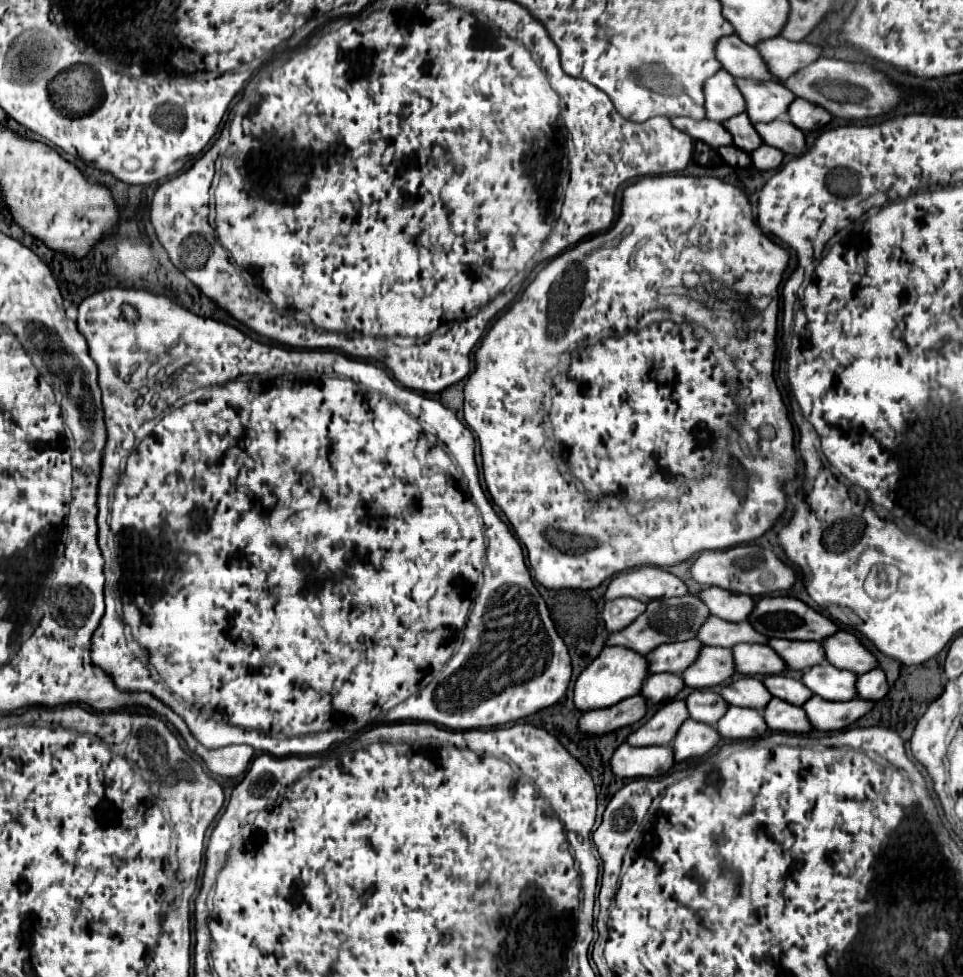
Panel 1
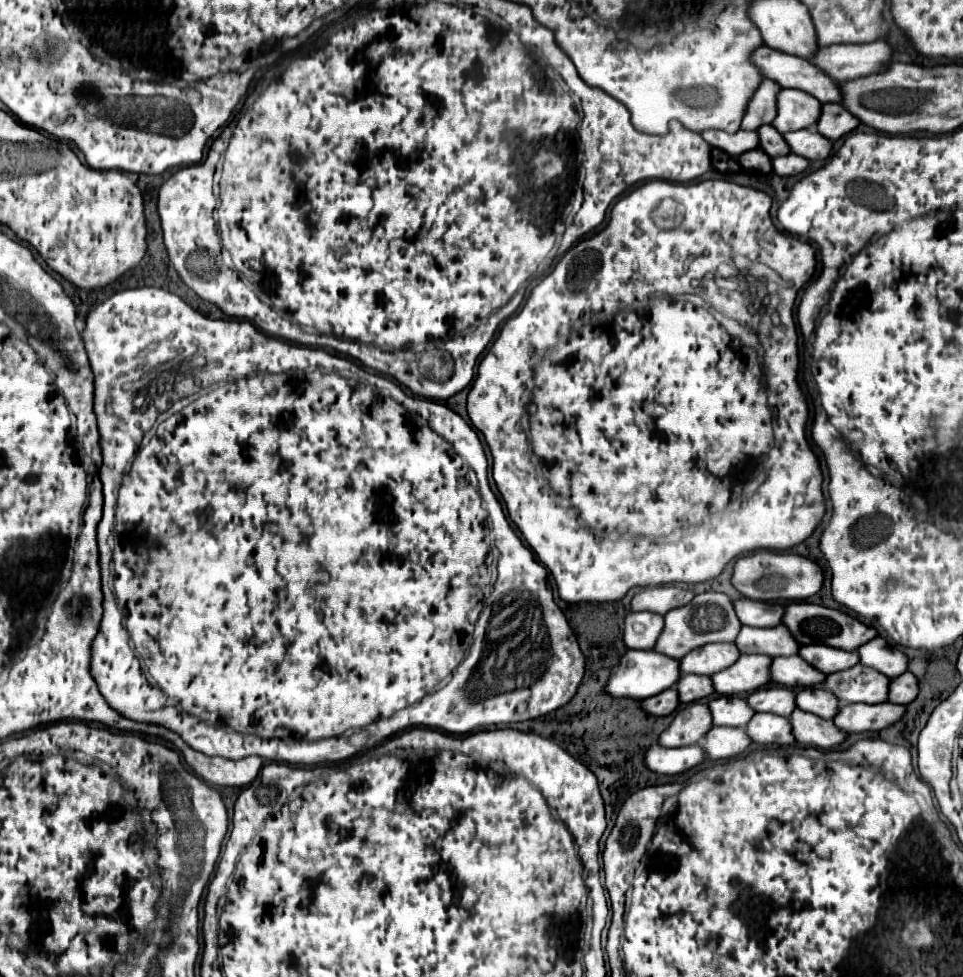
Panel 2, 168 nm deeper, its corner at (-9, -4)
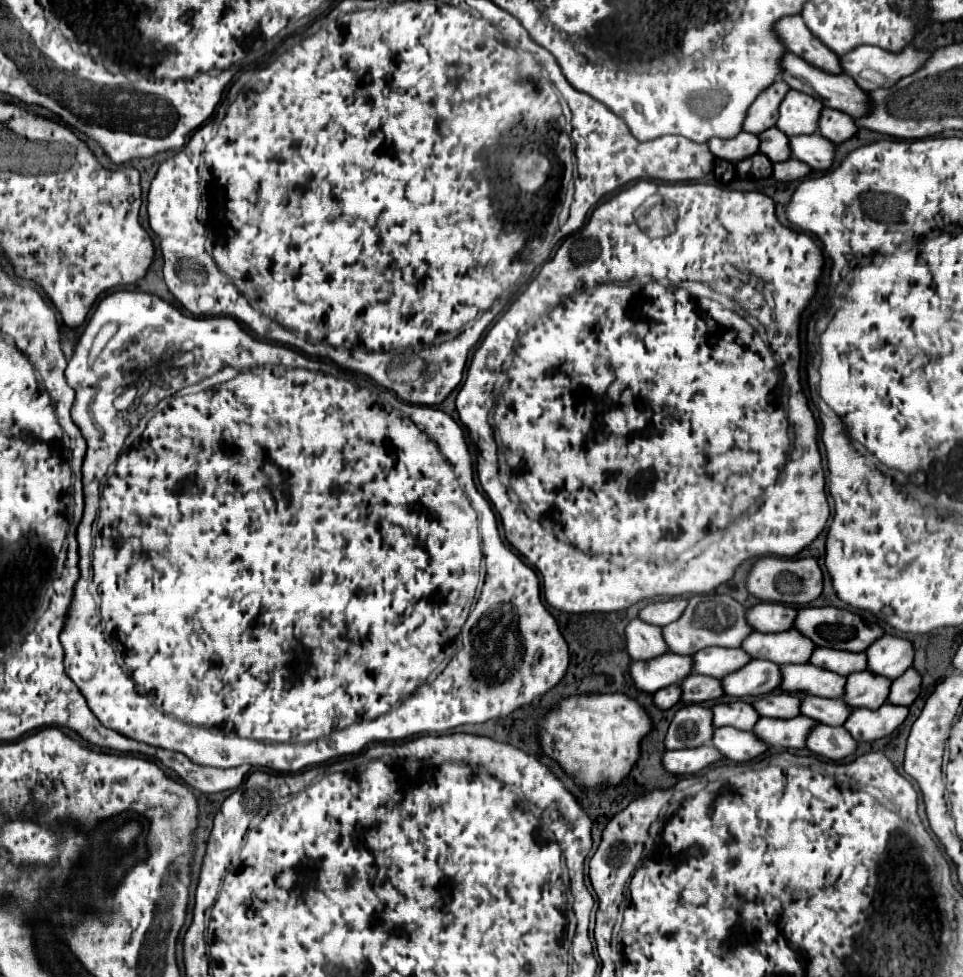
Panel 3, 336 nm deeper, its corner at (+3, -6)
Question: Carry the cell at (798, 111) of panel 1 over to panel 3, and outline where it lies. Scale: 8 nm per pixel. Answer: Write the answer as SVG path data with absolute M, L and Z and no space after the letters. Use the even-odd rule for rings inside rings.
M828 107L822 111L820 135L830 139L832 143L836 143L836 145L844 143L852 135L856 135L856 131L858 131L858 125L856 125L856 121L850 115L840 113L836 109L828 109Z

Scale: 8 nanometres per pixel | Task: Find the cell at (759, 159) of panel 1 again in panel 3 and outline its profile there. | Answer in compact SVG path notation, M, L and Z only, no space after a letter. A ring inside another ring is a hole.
M788 159L782 163L774 163L774 179L778 181L796 181L796 179L804 179L810 173L810 165L806 165L800 159Z

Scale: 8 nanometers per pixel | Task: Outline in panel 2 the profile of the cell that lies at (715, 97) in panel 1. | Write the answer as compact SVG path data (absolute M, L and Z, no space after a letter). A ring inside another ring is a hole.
M762 81L754 95L750 97L744 117L742 117L742 125L740 129L748 129L748 131L756 131L760 125L772 123L774 119L774 95L780 91L780 87L774 81Z

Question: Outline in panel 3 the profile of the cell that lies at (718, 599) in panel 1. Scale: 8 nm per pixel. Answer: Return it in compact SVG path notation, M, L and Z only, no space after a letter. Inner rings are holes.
M758 603L748 609L748 623L760 633L780 633L794 627L796 607L782 603Z

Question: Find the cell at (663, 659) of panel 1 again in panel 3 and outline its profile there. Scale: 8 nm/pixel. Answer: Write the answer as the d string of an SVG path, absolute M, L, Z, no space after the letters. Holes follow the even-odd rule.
M710 647L702 649L694 655L694 673L710 675L710 677L726 677L738 669L742 669L752 657L744 649L724 649Z

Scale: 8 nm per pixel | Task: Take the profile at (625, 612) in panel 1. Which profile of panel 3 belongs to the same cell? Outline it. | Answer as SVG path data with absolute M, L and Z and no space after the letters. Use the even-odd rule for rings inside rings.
M640 619L628 623L626 643L628 643L628 653L634 661L650 661L654 657L668 653L668 645L662 637L662 627L644 623Z

